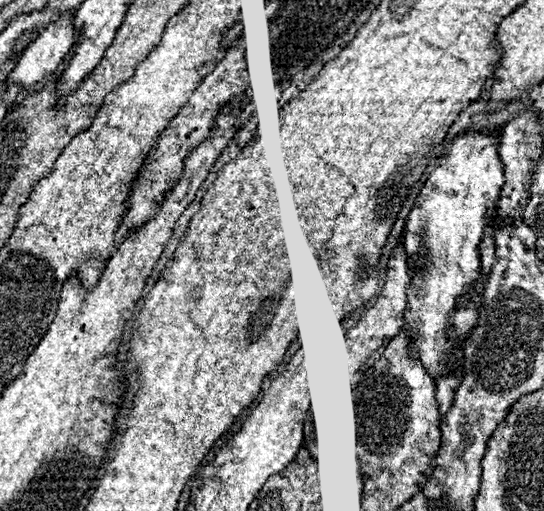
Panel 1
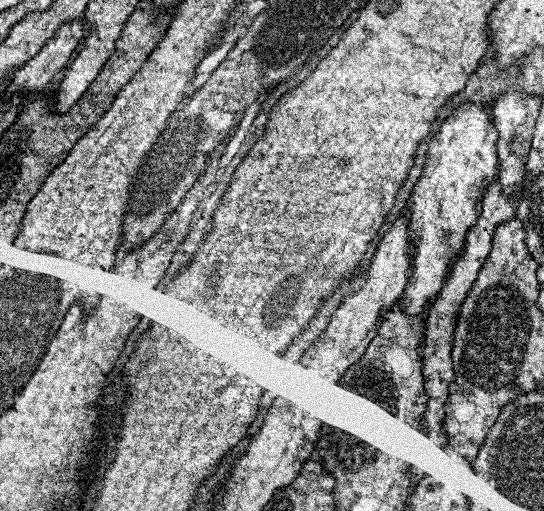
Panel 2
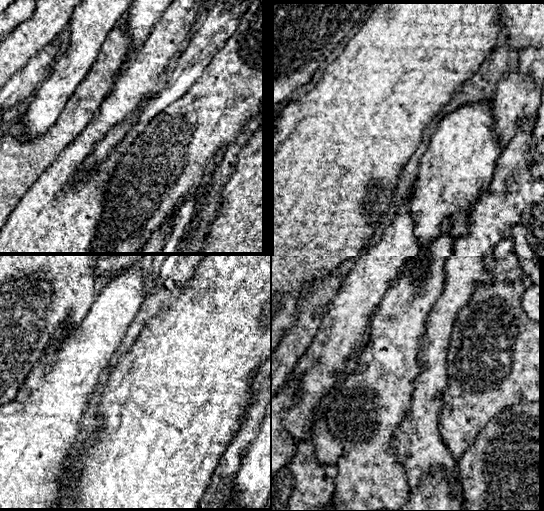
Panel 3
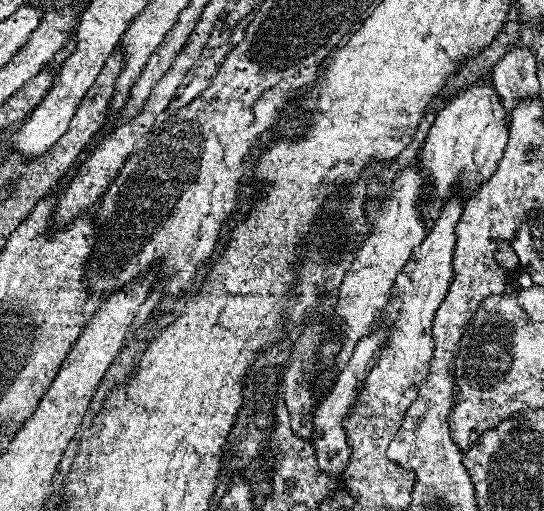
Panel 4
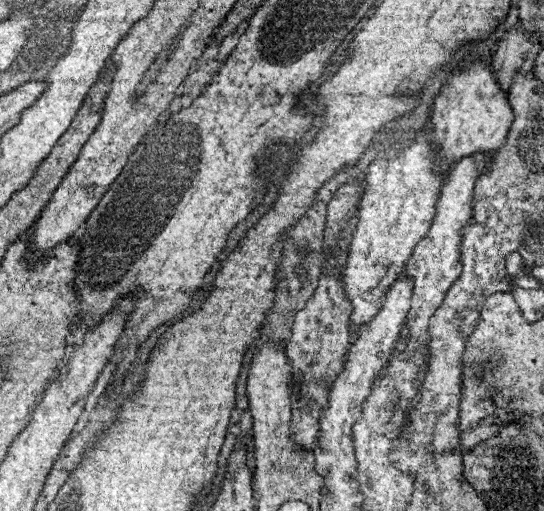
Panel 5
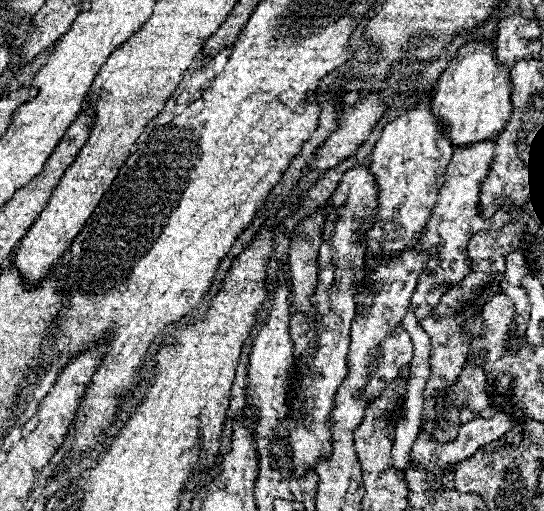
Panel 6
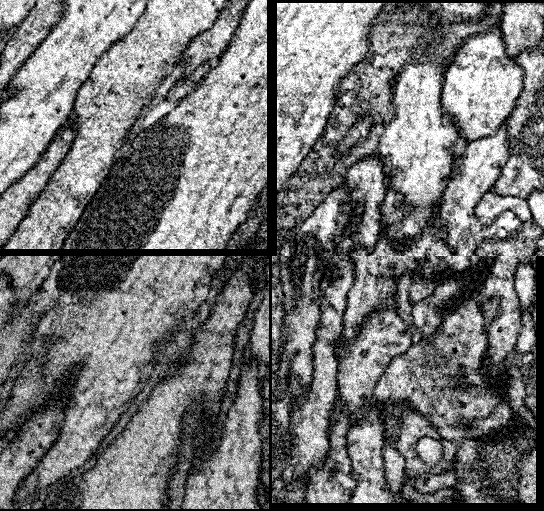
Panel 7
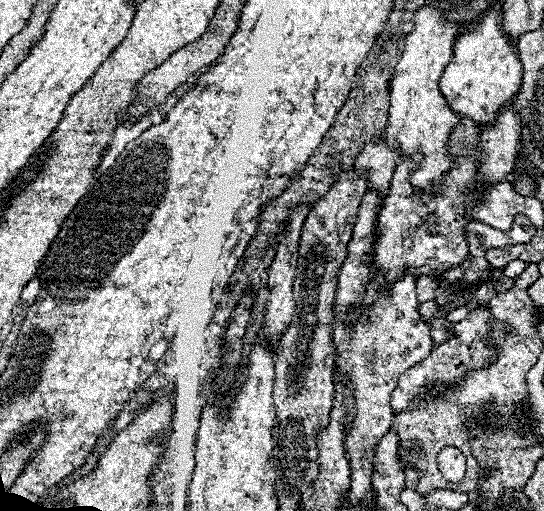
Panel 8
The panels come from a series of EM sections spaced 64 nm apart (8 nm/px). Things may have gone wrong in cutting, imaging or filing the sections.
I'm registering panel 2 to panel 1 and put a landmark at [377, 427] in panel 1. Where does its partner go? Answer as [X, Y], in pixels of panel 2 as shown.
[352, 446]

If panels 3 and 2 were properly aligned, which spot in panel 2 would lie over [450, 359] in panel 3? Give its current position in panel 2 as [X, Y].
[458, 353]

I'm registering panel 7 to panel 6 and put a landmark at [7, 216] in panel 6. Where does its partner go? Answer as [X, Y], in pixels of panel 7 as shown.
[1, 209]

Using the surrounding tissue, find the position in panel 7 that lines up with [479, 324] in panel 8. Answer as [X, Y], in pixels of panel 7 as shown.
[461, 314]

